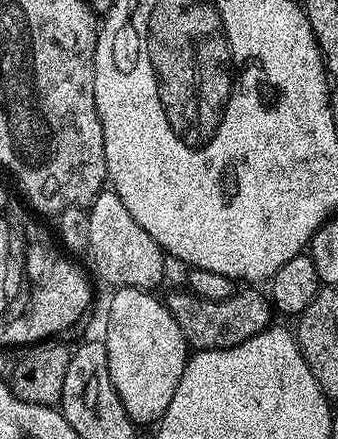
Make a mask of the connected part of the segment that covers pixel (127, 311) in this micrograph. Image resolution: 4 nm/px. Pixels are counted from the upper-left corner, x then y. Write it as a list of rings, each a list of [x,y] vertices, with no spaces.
[[[119,288],[111,298],[111,311],[107,314],[107,338],[105,345],[109,356],[109,376],[113,380],[113,388],[117,396],[121,396],[121,404],[125,412],[129,412],[132,422],[158,423],[165,416],[165,408],[169,408],[169,400],[173,400],[173,392],[177,392],[177,384],[187,367],[189,347],[181,328],[177,328],[177,320],[168,312],[166,305],[154,297],[154,293],[133,288]]]

